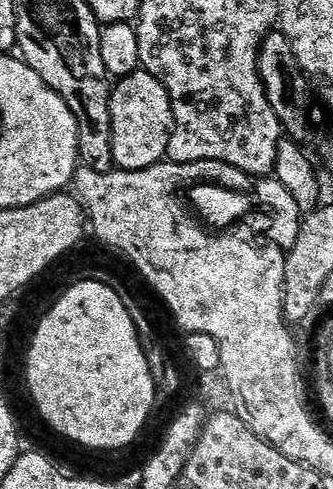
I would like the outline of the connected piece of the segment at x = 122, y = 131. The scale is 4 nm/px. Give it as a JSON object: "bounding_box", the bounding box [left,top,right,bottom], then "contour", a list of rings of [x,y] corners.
{"bounding_box":[110,71,172,169],"contour":[[[145,71],[127,73],[110,94],[110,142],[119,169],[147,169],[167,156],[172,132],[172,110],[166,88]]]}

